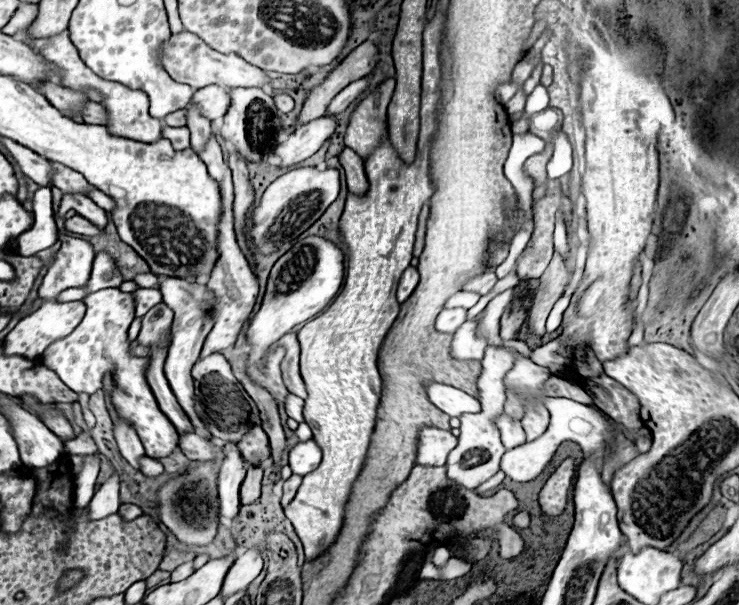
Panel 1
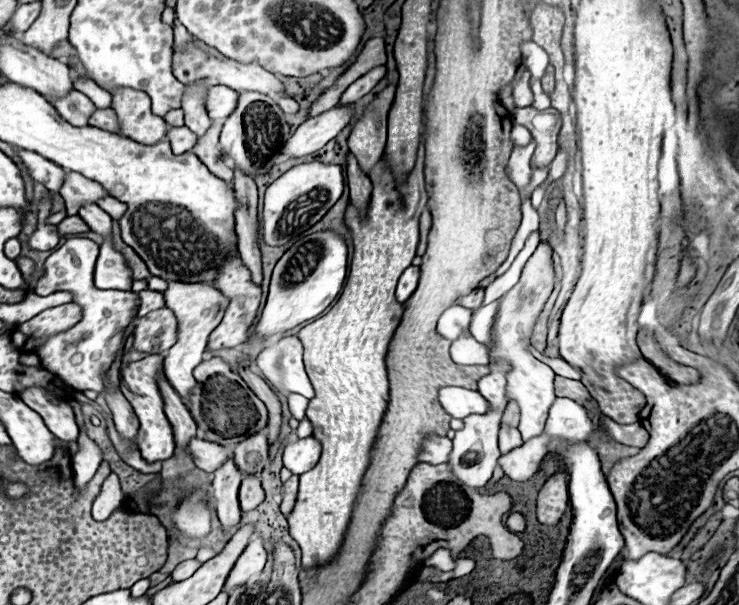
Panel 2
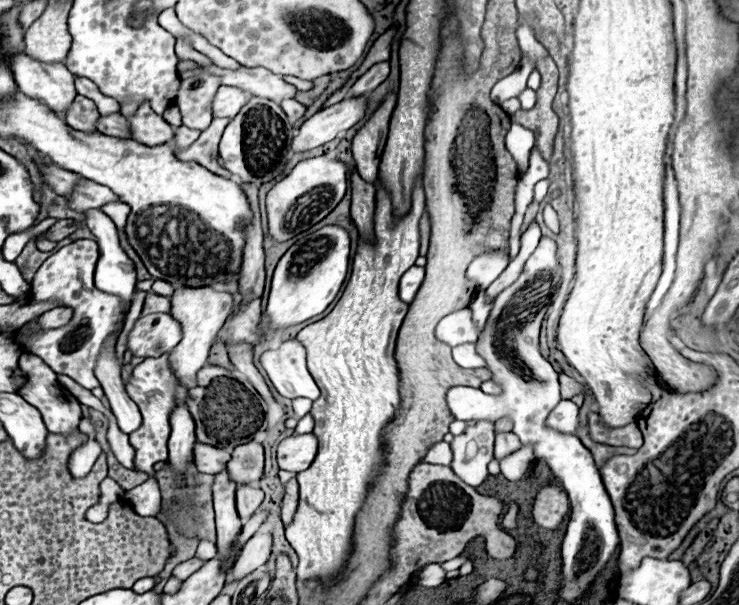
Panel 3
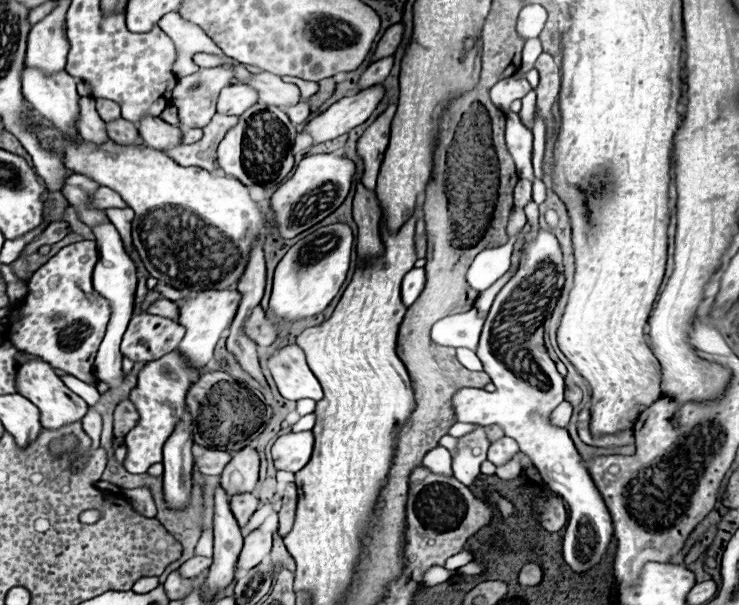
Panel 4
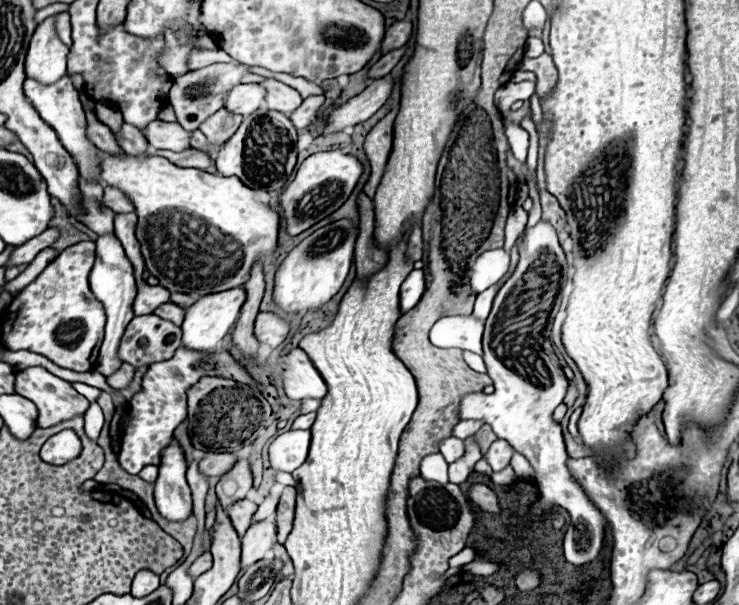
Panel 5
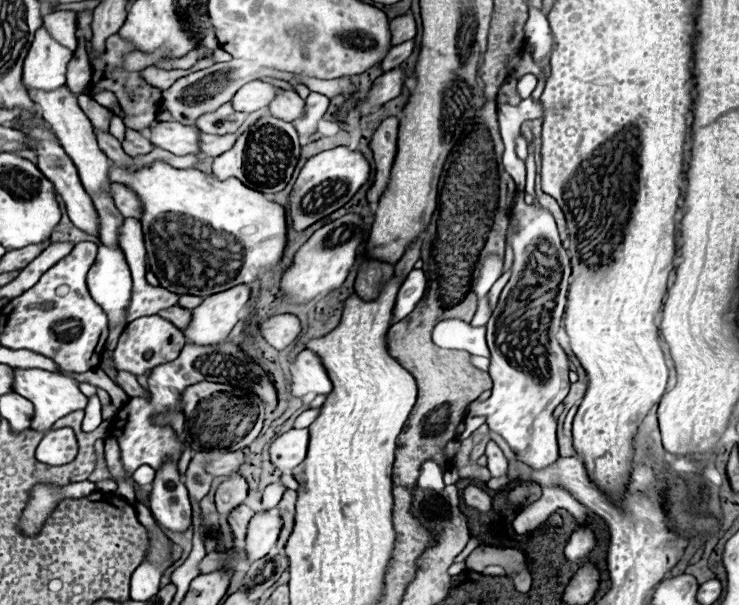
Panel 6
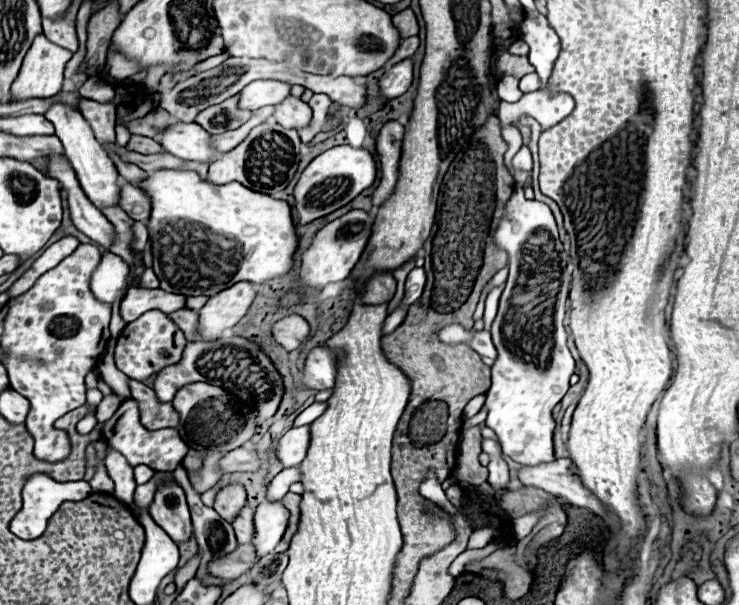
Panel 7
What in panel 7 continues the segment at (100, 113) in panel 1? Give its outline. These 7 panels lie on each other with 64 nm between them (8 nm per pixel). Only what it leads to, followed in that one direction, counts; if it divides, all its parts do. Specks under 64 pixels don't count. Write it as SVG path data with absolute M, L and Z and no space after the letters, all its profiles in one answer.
M132 136L130 144L126 148L140 152L140 154L162 154L164 152L164 148L160 144L156 144L154 140L148 140L144 136Z

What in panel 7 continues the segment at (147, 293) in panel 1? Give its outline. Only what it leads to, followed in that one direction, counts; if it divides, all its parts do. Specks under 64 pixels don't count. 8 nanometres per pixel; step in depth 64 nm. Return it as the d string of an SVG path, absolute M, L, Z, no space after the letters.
M184 308L184 312L174 312L174 314L168 314L168 316L180 326L180 330L186 334L188 342L194 342L198 338L196 336L196 320L198 320L198 312L196 310Z

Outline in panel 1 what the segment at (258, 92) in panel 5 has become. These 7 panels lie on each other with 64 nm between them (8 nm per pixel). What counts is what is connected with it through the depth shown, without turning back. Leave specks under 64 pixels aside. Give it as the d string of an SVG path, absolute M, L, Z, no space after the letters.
M206 86L194 92L192 102L200 108L200 112L210 118L210 120L218 120L224 118L230 106L230 94L228 88L222 86Z

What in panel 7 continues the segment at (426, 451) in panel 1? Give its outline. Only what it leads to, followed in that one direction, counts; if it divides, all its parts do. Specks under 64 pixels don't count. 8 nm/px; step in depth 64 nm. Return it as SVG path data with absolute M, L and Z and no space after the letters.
M428 474L428 476L426 476L426 480L424 480L424 484L420 486L420 492L422 492L426 498L430 498L432 502L436 502L438 506L442 506L446 512L450 512L450 514L456 514L456 512L458 512L458 508L456 508L454 504L450 504L450 502L448 502L448 498L446 498L446 494L444 494L442 486L438 484L436 476Z

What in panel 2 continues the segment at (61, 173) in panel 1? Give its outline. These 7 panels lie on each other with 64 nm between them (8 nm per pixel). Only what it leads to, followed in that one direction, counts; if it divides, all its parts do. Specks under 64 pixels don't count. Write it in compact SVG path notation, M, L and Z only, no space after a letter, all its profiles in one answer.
M68 172L60 194L66 200L68 214L78 214L78 210L84 204L96 204L100 198L110 196L100 184L90 182L88 178L82 178L80 174L74 174L74 172Z

